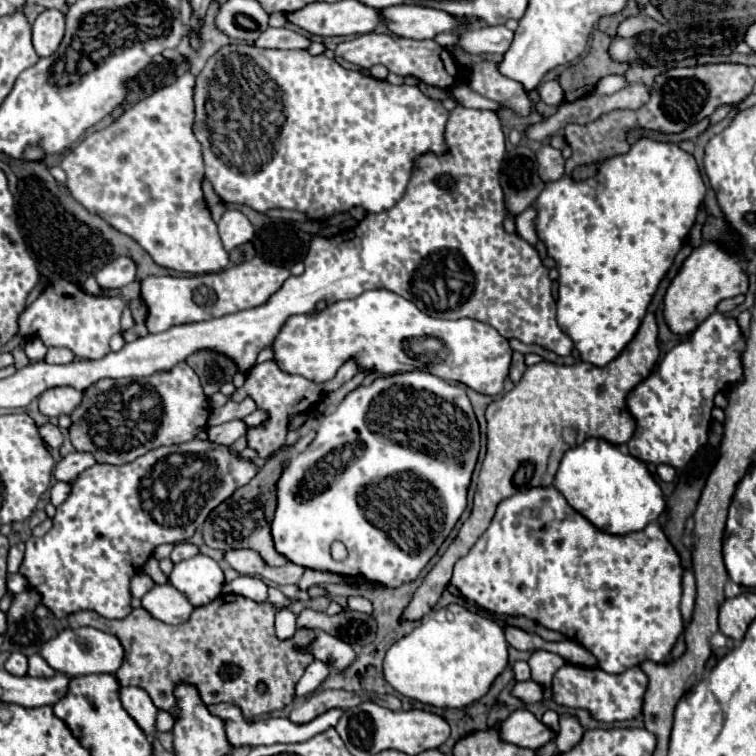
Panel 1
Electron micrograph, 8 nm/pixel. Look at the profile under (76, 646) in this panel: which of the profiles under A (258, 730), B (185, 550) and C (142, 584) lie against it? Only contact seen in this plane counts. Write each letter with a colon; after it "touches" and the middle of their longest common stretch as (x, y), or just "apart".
A: apart
B: apart
C: apart

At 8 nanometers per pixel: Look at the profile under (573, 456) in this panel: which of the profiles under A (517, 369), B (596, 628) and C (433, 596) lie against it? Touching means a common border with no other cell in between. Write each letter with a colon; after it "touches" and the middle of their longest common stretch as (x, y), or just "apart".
A: apart
B: touches (591, 522)
C: touches (605, 439)

